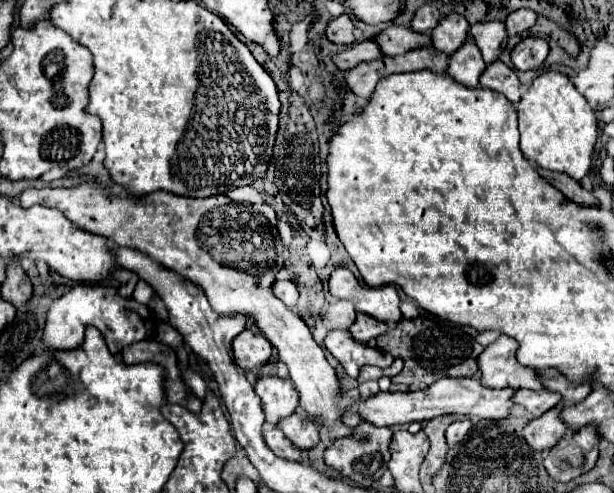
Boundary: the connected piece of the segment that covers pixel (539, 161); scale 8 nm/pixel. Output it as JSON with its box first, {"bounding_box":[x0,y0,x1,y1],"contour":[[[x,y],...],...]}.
{"bounding_box":[518,71,598,181],"contour":[[[544,71],[532,81],[518,105],[518,129],[520,151],[536,167],[566,173],[576,181],[588,175],[594,141],[598,137],[598,119],[566,75]]]}

